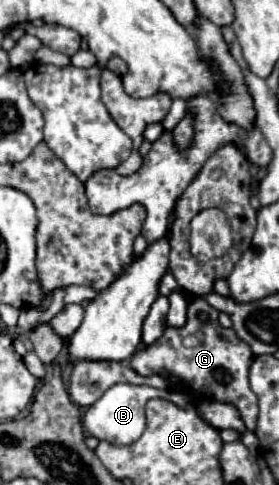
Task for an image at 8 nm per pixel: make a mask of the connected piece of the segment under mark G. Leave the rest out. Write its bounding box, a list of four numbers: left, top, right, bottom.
[130,296,258,432]

